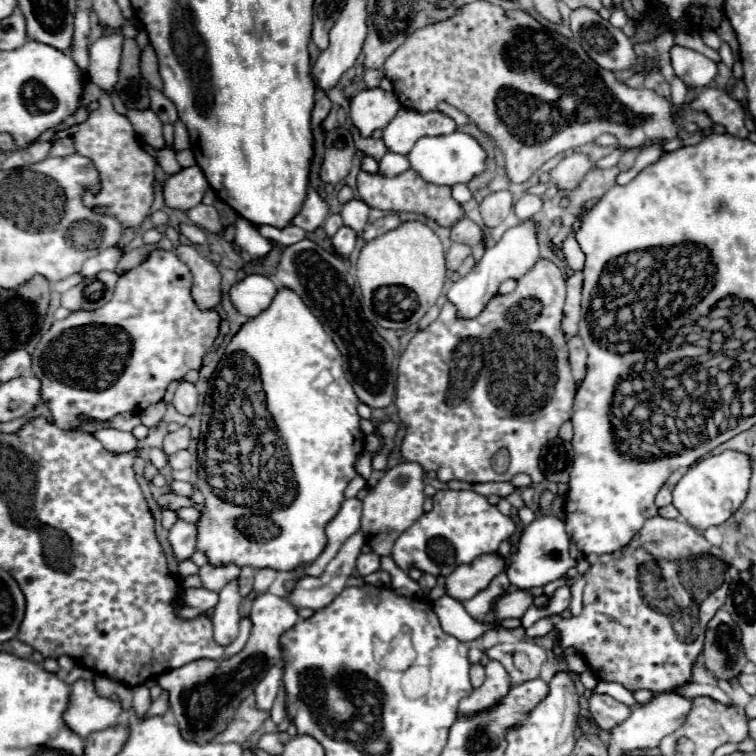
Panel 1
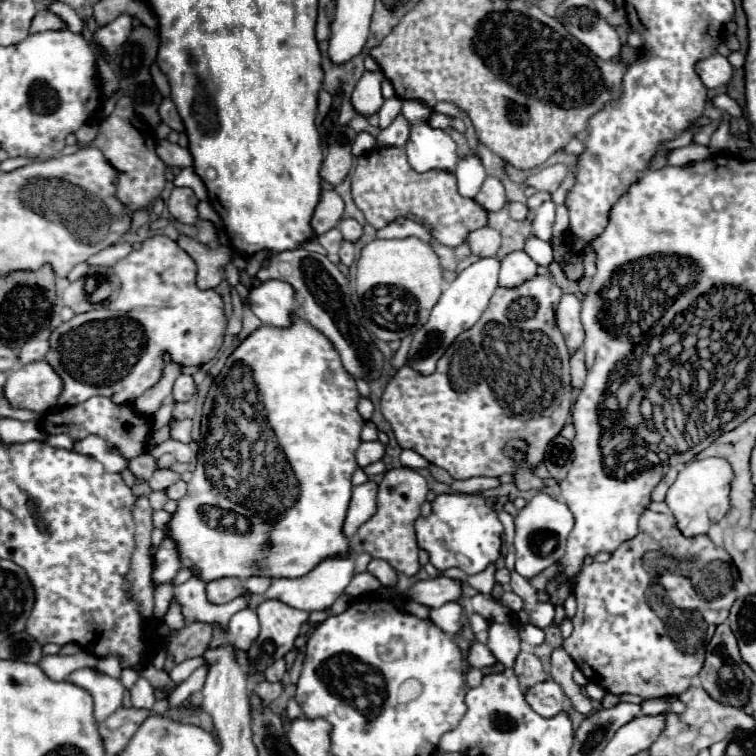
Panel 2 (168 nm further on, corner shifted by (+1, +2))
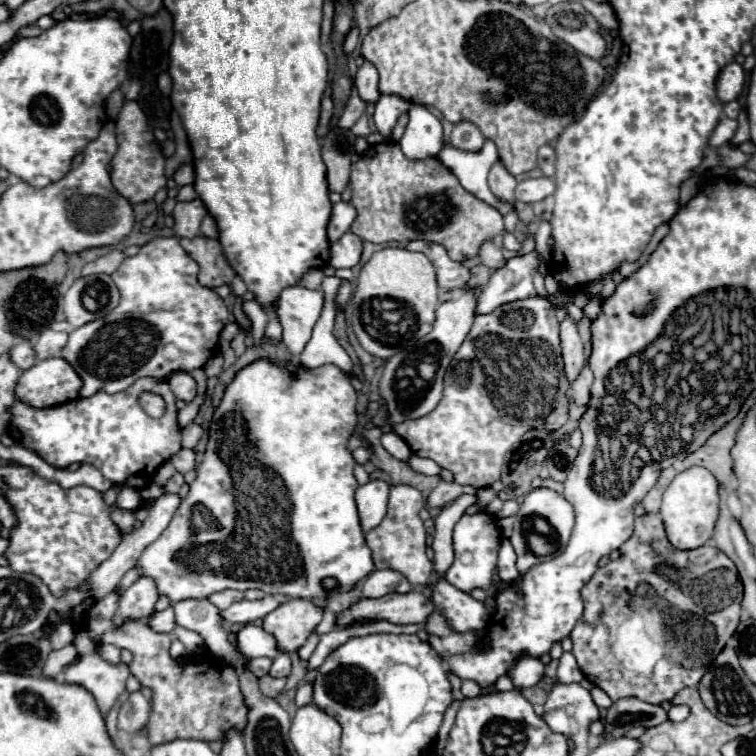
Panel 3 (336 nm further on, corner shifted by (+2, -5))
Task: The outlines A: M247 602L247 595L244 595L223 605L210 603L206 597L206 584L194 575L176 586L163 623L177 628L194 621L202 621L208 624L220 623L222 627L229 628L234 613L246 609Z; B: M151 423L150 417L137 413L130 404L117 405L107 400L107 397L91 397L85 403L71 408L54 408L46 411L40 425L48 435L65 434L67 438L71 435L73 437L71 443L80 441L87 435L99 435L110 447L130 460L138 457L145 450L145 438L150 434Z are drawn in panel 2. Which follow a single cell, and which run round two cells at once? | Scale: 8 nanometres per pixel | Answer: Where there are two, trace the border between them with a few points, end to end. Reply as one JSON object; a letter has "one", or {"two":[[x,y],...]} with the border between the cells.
{"A":{"two":[[173,598],[180,606],[187,622]]},"B":"one"}

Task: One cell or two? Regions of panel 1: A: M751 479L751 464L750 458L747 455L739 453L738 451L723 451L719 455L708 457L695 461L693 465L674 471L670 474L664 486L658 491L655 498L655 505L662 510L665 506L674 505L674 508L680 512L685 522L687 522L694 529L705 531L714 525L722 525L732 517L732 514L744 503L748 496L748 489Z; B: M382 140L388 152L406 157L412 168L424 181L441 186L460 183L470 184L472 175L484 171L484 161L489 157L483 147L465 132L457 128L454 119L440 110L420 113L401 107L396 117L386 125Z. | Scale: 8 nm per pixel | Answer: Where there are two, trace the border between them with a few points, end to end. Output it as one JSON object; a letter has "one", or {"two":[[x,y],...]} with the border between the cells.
{"A":{"two":[[683,471],[681,477],[672,487],[672,502]]},"B":{"two":[[458,129],[448,134],[422,136],[411,147],[406,157]]}}

